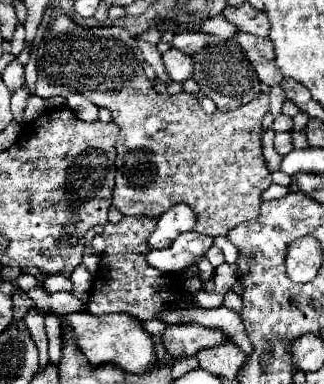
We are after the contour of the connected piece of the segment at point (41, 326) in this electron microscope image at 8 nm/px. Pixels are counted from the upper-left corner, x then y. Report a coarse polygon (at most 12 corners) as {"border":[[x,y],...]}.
{"border":[[29,308],[25,324],[39,350],[41,368],[49,362],[45,314]]}

